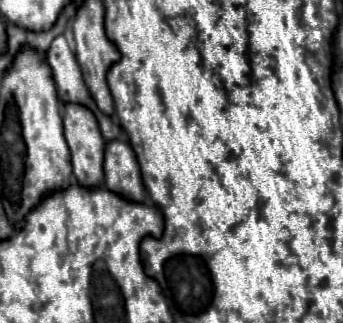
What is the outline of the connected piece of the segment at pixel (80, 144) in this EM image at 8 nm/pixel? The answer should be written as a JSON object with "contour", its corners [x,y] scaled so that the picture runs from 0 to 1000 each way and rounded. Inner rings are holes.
{"contour":[[[187,322],[181,365],[222,563],[239,576],[292,576],[303,563],[303,427],[280,359],[239,322]]]}

